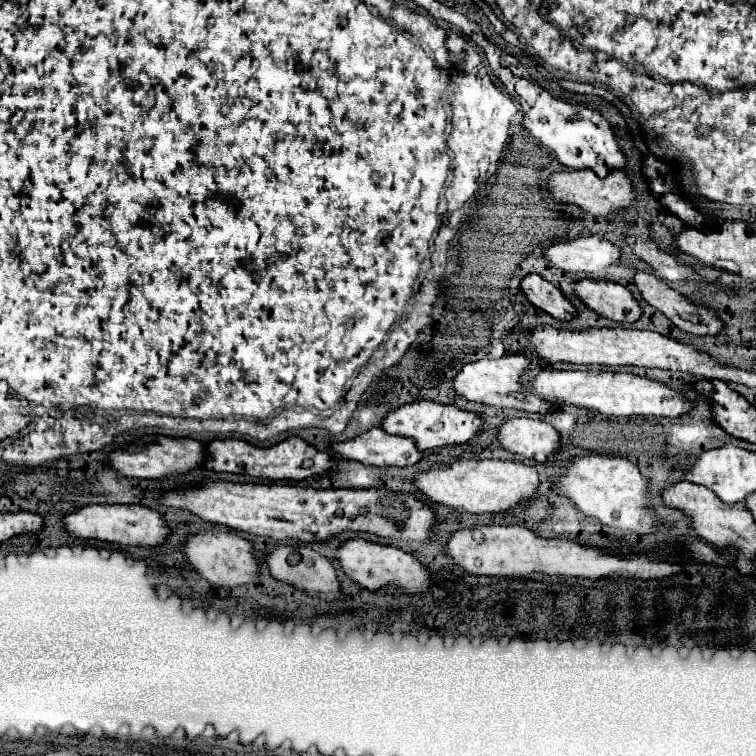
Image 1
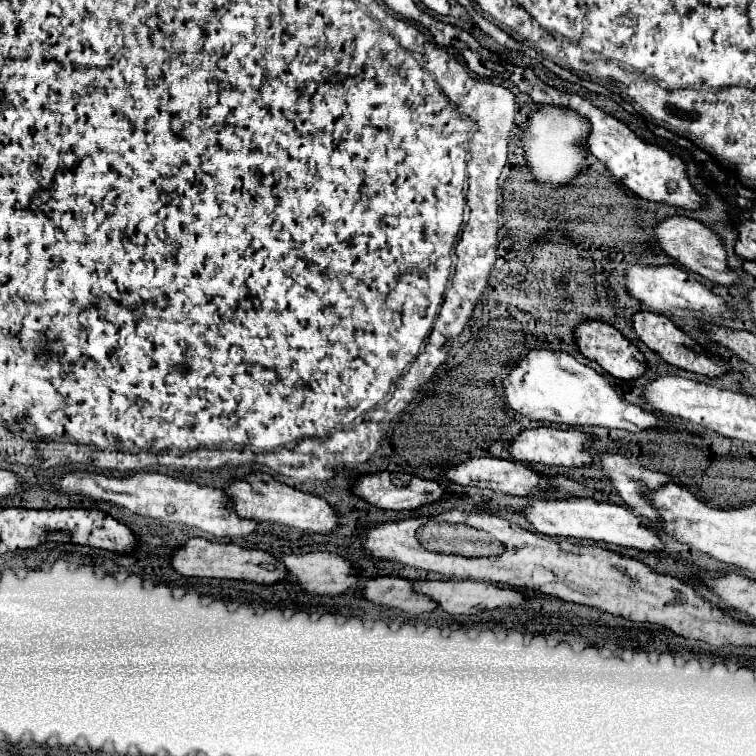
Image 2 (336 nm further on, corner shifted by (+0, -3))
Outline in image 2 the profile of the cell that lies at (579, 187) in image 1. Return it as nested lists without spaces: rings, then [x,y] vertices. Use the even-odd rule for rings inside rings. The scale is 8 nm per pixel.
[[[669,216],[669,218],[663,218],[655,224],[653,228],[653,234],[657,238],[657,244],[661,246],[661,250],[675,258],[681,266],[705,276],[707,280],[711,282],[717,282],[717,284],[735,284],[739,282],[739,276],[735,272],[731,272],[731,268],[727,266],[725,262],[725,250],[723,250],[723,242],[719,240],[719,236],[715,236],[707,226],[703,226],[701,222],[693,220],[693,218],[687,218],[687,216]]]

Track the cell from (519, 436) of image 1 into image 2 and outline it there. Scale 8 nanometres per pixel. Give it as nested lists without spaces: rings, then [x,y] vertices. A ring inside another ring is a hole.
[[[601,452],[599,462],[601,462],[603,476],[617,488],[623,502],[631,508],[637,508],[637,512],[649,518],[651,522],[657,520],[657,512],[653,510],[649,500],[641,496],[641,486],[647,484],[649,488],[659,488],[661,484],[667,484],[667,482],[679,482],[677,478],[671,478],[667,474],[651,472],[643,466],[635,466],[623,454]]]

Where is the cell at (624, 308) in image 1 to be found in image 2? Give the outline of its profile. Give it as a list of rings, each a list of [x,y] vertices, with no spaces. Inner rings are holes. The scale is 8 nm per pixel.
[[[641,310],[641,312],[635,312],[633,314],[633,330],[637,334],[637,338],[649,346],[653,352],[657,352],[665,362],[677,366],[677,368],[683,368],[683,370],[689,370],[689,372],[697,372],[697,374],[705,374],[709,378],[713,376],[721,376],[723,372],[729,370],[729,364],[725,360],[721,360],[719,356],[713,358],[707,358],[701,350],[701,346],[691,340],[687,334],[683,334],[667,316],[663,314],[655,314],[655,312],[649,312],[649,310]]]

